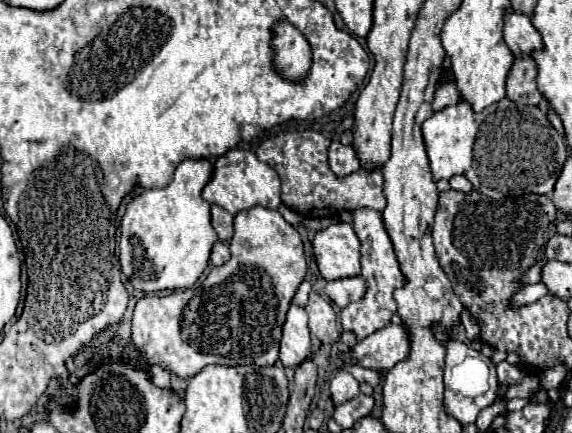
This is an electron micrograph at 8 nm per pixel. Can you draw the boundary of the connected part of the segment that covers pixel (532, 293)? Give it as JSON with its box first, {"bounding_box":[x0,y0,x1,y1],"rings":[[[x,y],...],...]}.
{"bounding_box":[509,283,547,309],"rings":[[[543,283],[525,285],[525,287],[521,287],[521,289],[517,289],[517,291],[513,293],[513,297],[509,299],[509,307],[519,309],[519,307],[523,307],[523,305],[531,305],[531,303],[539,301],[539,299],[545,297],[545,295],[547,295],[547,289],[545,289]]]}

